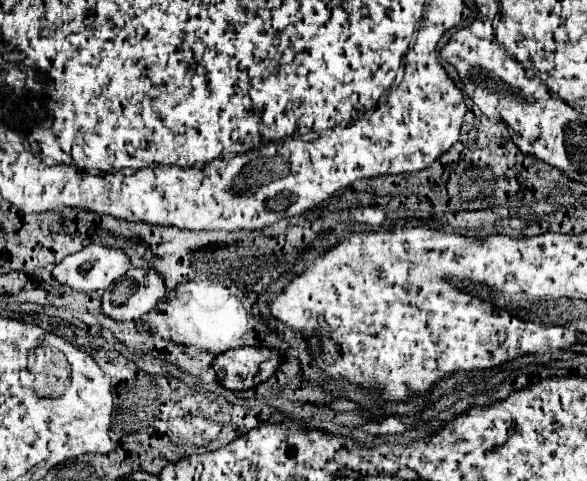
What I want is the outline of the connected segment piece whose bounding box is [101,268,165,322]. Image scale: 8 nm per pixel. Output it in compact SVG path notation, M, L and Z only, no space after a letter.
M155 268L131 270L127 274L127 278L133 284L137 284L135 292L127 300L123 300L123 302L113 300L113 290L115 290L117 282L109 290L105 290L105 294L101 298L103 300L103 312L107 316L111 316L113 320L119 320L119 322L139 320L145 312L153 310L157 306L157 302L165 296L165 278Z

